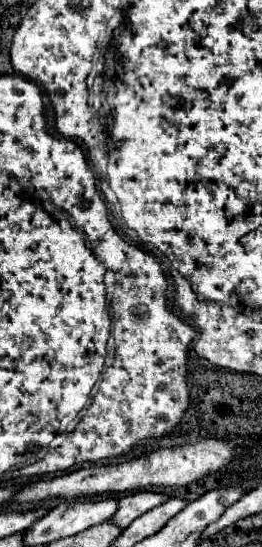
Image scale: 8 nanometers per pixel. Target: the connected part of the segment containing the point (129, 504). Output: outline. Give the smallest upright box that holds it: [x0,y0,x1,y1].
[112,490,170,528]

